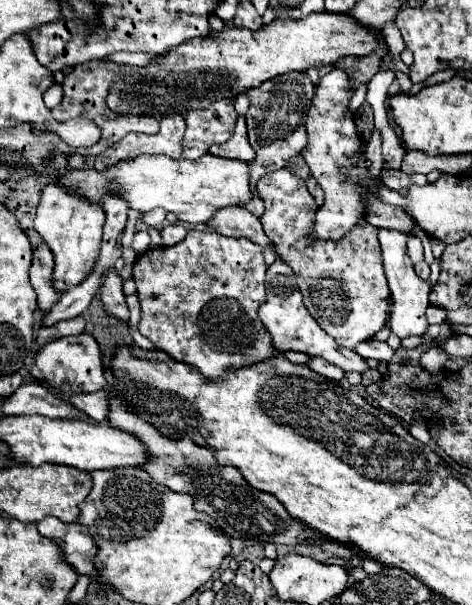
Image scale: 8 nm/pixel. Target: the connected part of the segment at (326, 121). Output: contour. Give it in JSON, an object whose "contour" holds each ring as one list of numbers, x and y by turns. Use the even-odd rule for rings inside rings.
{"contour":[[333,68,335,72,327,72,319,84,315,86,315,98,311,102,311,110,307,114,307,134,309,142,303,148,301,156,305,158,311,174,317,178,319,186,325,192,325,202,317,208,313,238,337,240,349,234,357,222,365,220,365,198,367,190,375,184,371,178,371,170,365,160,363,140,355,130,353,112,349,110,349,100,353,96,353,88,349,86,349,78,345,78,343,70],[357,178,363,178,359,182]]}

